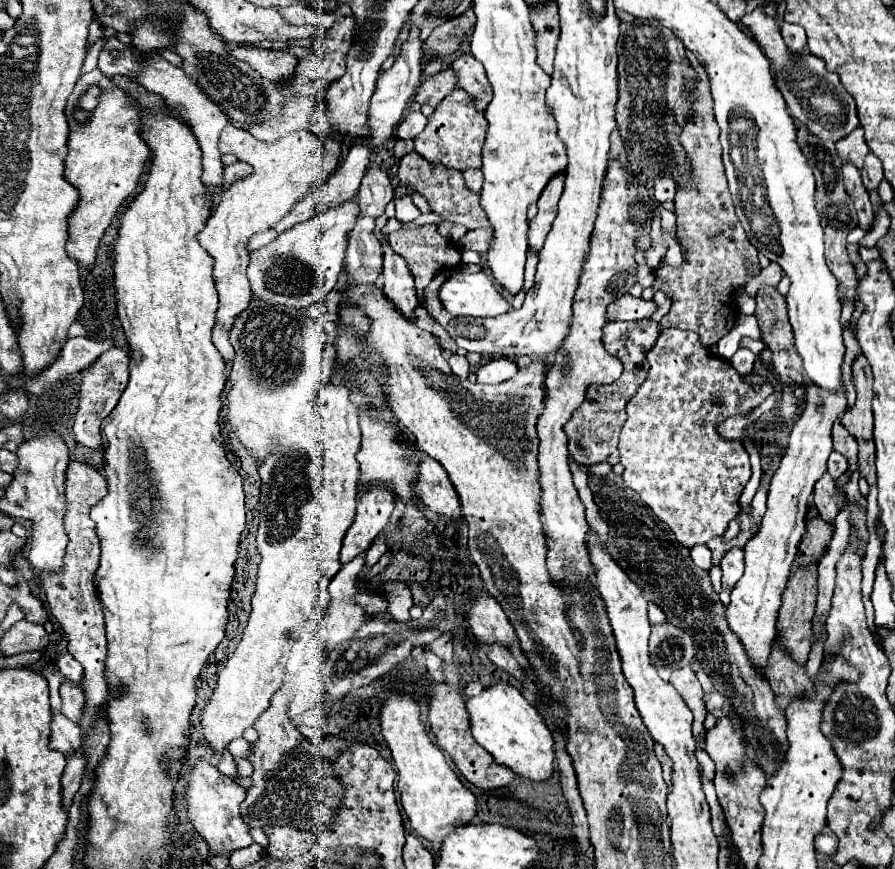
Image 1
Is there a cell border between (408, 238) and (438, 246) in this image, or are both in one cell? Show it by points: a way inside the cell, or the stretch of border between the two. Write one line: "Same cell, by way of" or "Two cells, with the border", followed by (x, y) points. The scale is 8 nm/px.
Same cell, by way of (427, 234)

